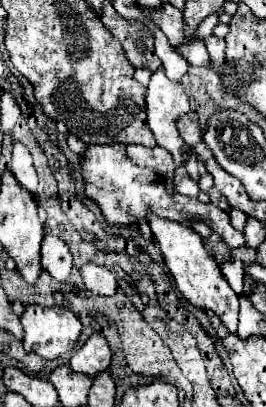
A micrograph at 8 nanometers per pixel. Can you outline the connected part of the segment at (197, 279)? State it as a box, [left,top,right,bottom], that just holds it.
[150,219,238,333]

